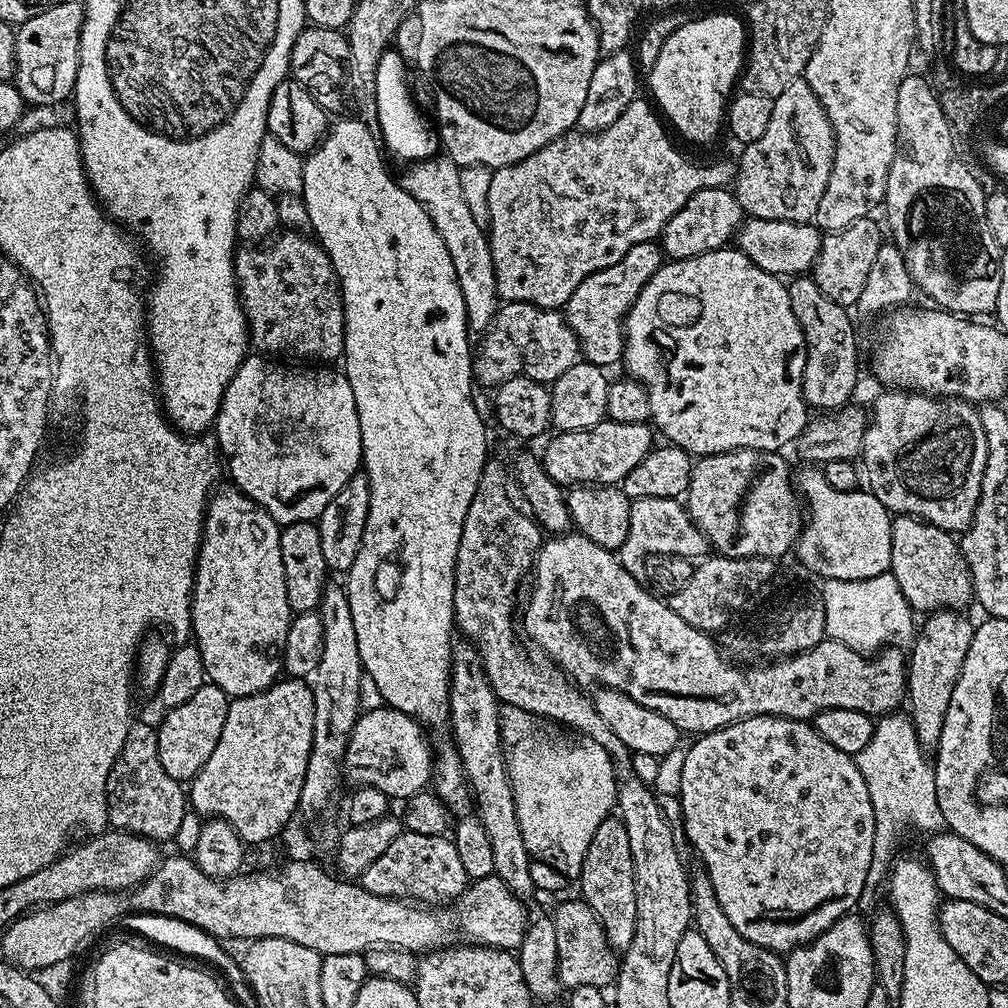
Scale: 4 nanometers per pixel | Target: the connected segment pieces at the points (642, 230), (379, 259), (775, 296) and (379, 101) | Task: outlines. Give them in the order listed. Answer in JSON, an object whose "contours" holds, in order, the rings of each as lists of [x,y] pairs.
{"contours":[[[[632,100],[630,106],[622,110],[618,122],[600,132],[569,130],[542,146],[542,150],[522,158],[522,162],[493,171],[486,231],[490,254],[494,258],[496,294],[501,301],[513,300],[539,308],[563,309],[570,294],[578,290],[578,282],[606,266],[614,266],[630,246],[638,246],[638,242],[647,240],[655,241],[666,222],[670,222],[670,218],[674,218],[674,214],[678,214],[678,210],[682,210],[698,190],[722,188],[733,179],[731,163],[712,164],[709,168],[691,164],[668,141],[661,117],[645,100]]],[[[340,120],[337,124],[335,121],[329,127],[327,136],[321,140],[313,152],[307,153],[304,160],[304,191],[302,199],[304,199],[304,208],[308,211],[308,220],[312,223],[313,230],[316,231],[314,233],[315,239],[322,245],[325,254],[332,259],[336,278],[340,281],[340,297],[344,300],[344,355],[342,357],[342,371],[354,390],[354,402],[358,406],[360,433],[362,434],[362,446],[364,447],[362,453],[362,472],[363,475],[368,477],[368,489],[370,490],[370,510],[366,518],[366,530],[362,534],[362,547],[358,550],[358,558],[354,558],[354,566],[346,573],[346,580],[348,580],[346,591],[348,593],[348,601],[350,602],[350,614],[354,614],[354,634],[358,634],[358,654],[362,658],[362,666],[366,675],[374,678],[374,682],[378,682],[378,690],[382,690],[382,698],[385,705],[398,709],[402,714],[419,720],[421,725],[431,729],[430,727],[440,728],[443,724],[445,727],[450,720],[448,713],[448,687],[452,681],[452,646],[454,643],[452,632],[454,633],[456,622],[456,615],[454,614],[454,570],[456,569],[456,559],[458,558],[458,542],[462,542],[462,522],[466,522],[466,510],[470,510],[470,502],[474,498],[474,490],[478,490],[478,482],[484,473],[484,465],[490,459],[490,453],[488,453],[488,432],[484,429],[484,420],[480,417],[480,412],[476,409],[475,402],[472,401],[472,388],[474,389],[474,377],[472,374],[474,348],[473,345],[472,348],[468,345],[470,329],[468,326],[468,315],[466,314],[466,302],[462,298],[462,290],[456,281],[454,262],[450,262],[450,250],[446,250],[446,242],[442,242],[442,234],[438,234],[438,230],[434,230],[434,222],[430,222],[430,214],[426,214],[426,210],[413,196],[406,194],[406,190],[400,187],[395,175],[392,177],[388,173],[388,168],[384,165],[383,158],[380,157],[382,148],[378,143],[377,133],[373,129],[372,132],[360,120]]],[[[725,246],[713,252],[703,252],[700,256],[692,256],[689,260],[673,260],[660,265],[660,269],[642,286],[638,298],[632,303],[632,309],[624,318],[624,355],[622,365],[629,377],[643,384],[648,389],[650,398],[650,420],[655,431],[665,436],[669,445],[681,448],[693,457],[718,455],[726,451],[753,448],[780,452],[788,444],[799,440],[808,425],[810,409],[802,394],[802,370],[806,370],[806,342],[800,329],[798,318],[794,318],[794,310],[790,306],[788,285],[781,277],[772,276],[766,270],[754,266],[746,254],[742,254],[735,246]]],[[[394,48],[384,52],[375,71],[375,94],[372,99],[376,104],[378,132],[385,149],[403,163],[415,163],[427,160],[437,155],[440,150],[440,140],[437,133],[428,128],[425,120],[418,112],[408,88],[408,70],[400,53]]]]}

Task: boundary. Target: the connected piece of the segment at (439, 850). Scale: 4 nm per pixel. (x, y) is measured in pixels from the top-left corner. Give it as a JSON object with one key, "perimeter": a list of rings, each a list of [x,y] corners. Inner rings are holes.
{"perimeter":[[[407,830],[401,831],[394,843],[387,848],[386,854],[373,862],[366,871],[358,877],[358,883],[370,894],[378,894],[389,898],[403,898],[408,902],[419,902],[424,906],[444,906],[458,899],[470,883],[470,877],[466,874],[466,866],[462,866],[462,858],[458,858],[458,850],[455,843],[447,835],[427,836],[426,834],[414,834]]]}

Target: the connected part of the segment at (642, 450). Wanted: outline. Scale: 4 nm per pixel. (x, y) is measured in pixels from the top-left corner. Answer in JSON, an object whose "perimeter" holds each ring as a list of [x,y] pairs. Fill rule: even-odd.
{"perimeter":[[[605,419],[598,426],[590,426],[586,430],[574,430],[573,432],[556,432],[553,440],[545,446],[542,451],[542,463],[546,474],[553,482],[561,486],[579,486],[581,484],[607,484],[609,486],[619,485],[646,458],[646,454],[654,447],[654,432],[648,424],[638,422],[614,422]]]}

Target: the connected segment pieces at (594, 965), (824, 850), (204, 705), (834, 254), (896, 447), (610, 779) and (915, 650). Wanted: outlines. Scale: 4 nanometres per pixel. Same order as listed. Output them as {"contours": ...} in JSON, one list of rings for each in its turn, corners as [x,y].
{"contours":[[[[582,898],[564,900],[551,913],[554,938],[558,938],[558,978],[565,989],[578,986],[594,986],[604,990],[615,985],[620,972],[621,957],[617,949],[610,946],[602,924]]],[[[751,716],[713,732],[697,735],[682,768],[678,803],[684,815],[684,836],[700,855],[699,863],[710,874],[718,906],[726,910],[726,918],[730,918],[734,930],[738,930],[742,938],[750,938],[750,942],[772,952],[787,954],[801,944],[811,944],[816,936],[821,936],[831,924],[849,915],[859,905],[873,853],[874,809],[855,759],[832,746],[809,721],[791,720],[785,716]]],[[[207,682],[188,702],[163,713],[164,721],[158,724],[156,734],[158,758],[162,762],[162,770],[166,770],[170,778],[191,782],[202,766],[206,766],[210,754],[214,754],[214,746],[218,746],[218,738],[222,738],[222,726],[226,726],[229,703],[230,698],[219,686]]],[[[865,218],[846,226],[841,232],[829,232],[820,241],[820,253],[814,265],[814,279],[818,282],[818,290],[826,294],[842,307],[851,309],[859,305],[862,286],[866,286],[866,278],[870,275],[870,266],[874,266],[874,257],[878,255],[882,243],[880,228]]],[[[884,390],[876,400],[876,409],[870,412],[870,423],[864,431],[862,472],[866,477],[867,491],[872,492],[889,512],[916,516],[947,532],[963,534],[971,526],[978,506],[987,453],[986,430],[982,430],[982,418],[975,403],[926,396],[915,390],[907,394]]],[[[518,706],[501,707],[500,740],[504,743],[518,826],[533,861],[552,866],[567,878],[576,878],[594,830],[616,808],[616,766],[610,754],[594,741],[585,739],[580,742],[584,744],[575,744],[563,740],[555,727],[540,728],[540,724],[537,716],[518,710]]],[[[956,610],[933,612],[925,620],[928,621],[921,628],[919,625],[911,641],[912,652],[910,648],[907,657],[906,704],[910,709],[914,730],[917,731],[918,742],[925,750],[935,750],[942,738],[942,726],[946,723],[946,710],[950,710],[950,698],[954,698],[958,674],[962,674],[962,662],[966,662],[966,654],[976,630],[973,621],[968,621],[964,614]]]]}

